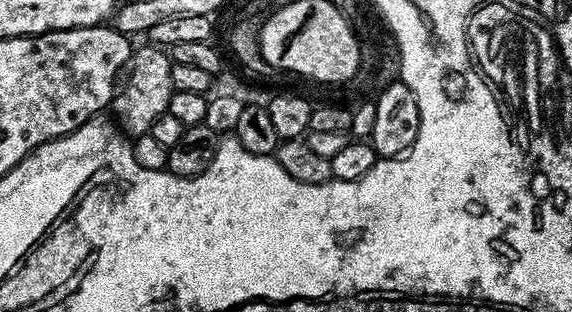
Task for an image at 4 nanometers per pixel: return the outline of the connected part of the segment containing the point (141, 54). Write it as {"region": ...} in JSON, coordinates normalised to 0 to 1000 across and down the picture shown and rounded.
{"region":[[[238,151],[231,163],[227,196],[213,234],[212,266],[191,337],[199,394],[224,442],[259,433],[267,391],[274,391],[274,378],[292,362],[295,314],[308,292],[302,276],[302,224],[299,221],[302,196],[297,176],[283,151],[255,151]]]}

